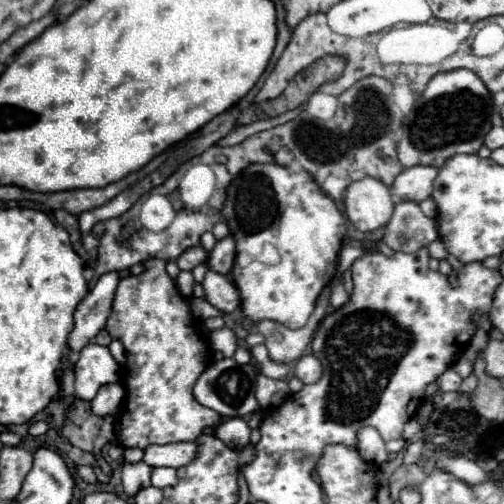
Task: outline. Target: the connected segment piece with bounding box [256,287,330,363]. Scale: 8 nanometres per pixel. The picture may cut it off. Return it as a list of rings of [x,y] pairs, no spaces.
[[[326,287],[318,301],[316,301],[316,309],[310,315],[308,323],[300,329],[288,329],[276,321],[260,321],[256,325],[256,331],[260,331],[266,337],[266,347],[270,351],[270,357],[274,361],[282,361],[282,363],[292,363],[296,359],[302,357],[304,349],[310,345],[314,331],[318,329],[320,321],[326,315],[326,307],[328,307],[328,299],[330,299],[330,287]]]

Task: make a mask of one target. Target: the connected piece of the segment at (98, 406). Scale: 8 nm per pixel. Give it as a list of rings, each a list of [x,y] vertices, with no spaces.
[[[108,383],[100,387],[98,395],[92,399],[92,413],[100,417],[118,415],[124,407],[124,387],[120,383]]]

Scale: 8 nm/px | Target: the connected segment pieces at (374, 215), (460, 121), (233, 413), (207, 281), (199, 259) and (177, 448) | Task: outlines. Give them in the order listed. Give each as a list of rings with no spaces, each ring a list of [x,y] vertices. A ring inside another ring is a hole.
[[[364,177],[348,185],[346,193],[346,215],[352,225],[360,231],[376,231],[386,227],[394,211],[390,199],[390,187],[380,179]]]
[[[468,69],[438,73],[430,79],[420,101],[404,121],[404,135],[398,141],[398,161],[404,167],[434,165],[440,169],[456,153],[478,153],[490,129],[492,95],[482,79]]]
[[[220,359],[206,367],[206,371],[198,377],[194,385],[194,397],[208,409],[214,409],[222,417],[246,417],[250,413],[260,411],[260,403],[254,397],[256,389],[256,375],[258,371],[248,365],[238,365],[234,359]]]
[[[208,269],[202,285],[206,291],[206,301],[212,303],[214,307],[222,309],[224,313],[232,313],[240,307],[240,303],[242,303],[240,291],[228,275]]]
[[[190,247],[190,249],[186,249],[186,251],[176,259],[176,263],[178,263],[180,269],[192,271],[196,265],[204,263],[204,259],[206,259],[206,251],[204,251],[202,247]]]
[[[184,441],[184,443],[168,443],[168,445],[152,445],[144,449],[144,463],[150,467],[174,467],[180,469],[188,463],[192,463],[198,455],[198,443],[196,441]]]

